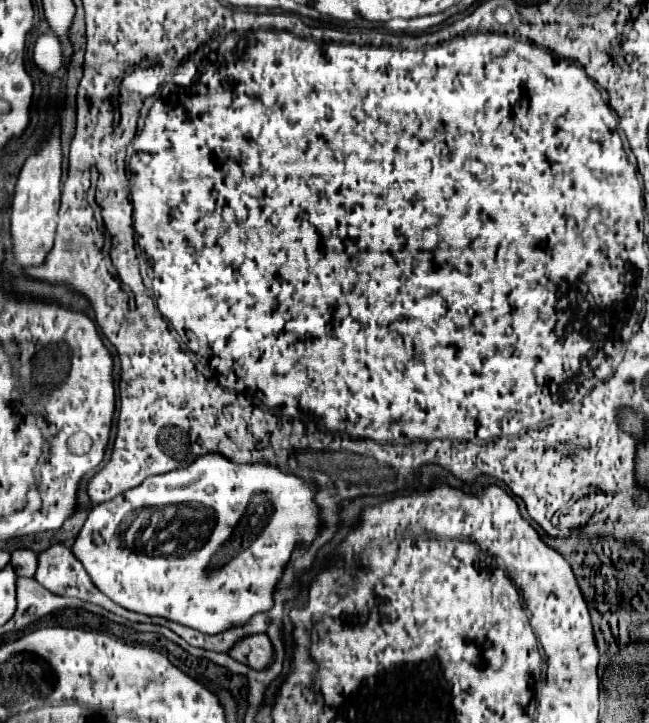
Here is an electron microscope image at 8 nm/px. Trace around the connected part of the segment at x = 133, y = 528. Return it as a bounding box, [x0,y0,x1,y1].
[72,453,322,635]

